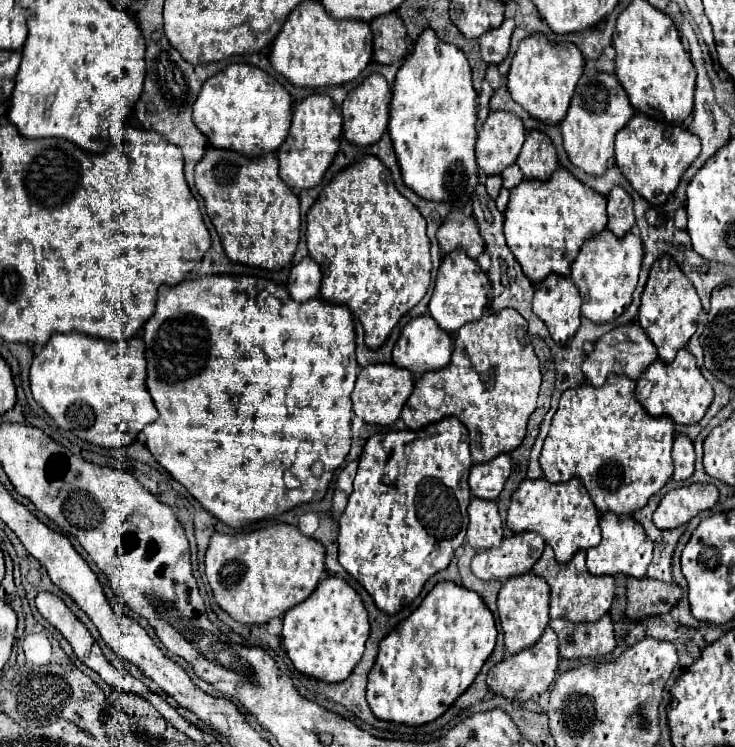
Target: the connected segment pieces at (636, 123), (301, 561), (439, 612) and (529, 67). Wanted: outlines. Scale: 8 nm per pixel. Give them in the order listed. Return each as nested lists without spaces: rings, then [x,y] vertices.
[[[636,113],[632,121],[616,135],[616,165],[630,185],[652,205],[660,207],[676,191],[680,177],[700,153],[700,139],[680,125],[658,123],[644,113]]]
[[[272,525],[236,535],[214,533],[206,551],[206,577],[222,611],[244,625],[264,625],[302,603],[324,577],[326,549],[292,525]]]
[[[452,581],[438,583],[422,601],[422,605],[402,621],[388,637],[380,641],[380,651],[376,663],[368,675],[366,701],[374,717],[404,725],[426,725],[438,719],[476,679],[482,665],[490,657],[496,643],[496,623],[494,615],[478,593],[468,591]]]
[[[530,35],[520,43],[516,55],[512,57],[508,89],[512,93],[512,99],[520,103],[532,117],[546,125],[558,125],[568,113],[568,105],[582,69],[584,57],[574,43],[566,43],[566,47],[560,47],[552,45],[544,35]]]

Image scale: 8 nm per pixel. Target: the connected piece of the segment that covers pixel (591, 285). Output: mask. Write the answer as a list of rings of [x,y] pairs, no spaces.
[[[604,229],[600,235],[586,241],[572,263],[570,279],[582,297],[582,315],[592,323],[608,323],[620,317],[632,303],[632,293],[638,283],[638,273],[642,267],[642,241],[638,235],[628,233],[618,239],[614,233]]]

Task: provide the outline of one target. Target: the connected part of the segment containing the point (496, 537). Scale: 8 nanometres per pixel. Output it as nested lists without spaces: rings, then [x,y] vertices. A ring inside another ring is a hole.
[[[472,499],[470,507],[470,523],[466,539],[476,551],[492,549],[502,543],[502,521],[498,515],[496,501],[480,501]]]

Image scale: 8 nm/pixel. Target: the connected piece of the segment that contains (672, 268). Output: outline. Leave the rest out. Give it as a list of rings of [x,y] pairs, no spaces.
[[[662,255],[650,269],[648,283],[642,293],[642,303],[638,311],[638,323],[658,347],[658,355],[662,361],[674,361],[676,353],[688,345],[690,337],[696,333],[698,315],[702,313],[702,303],[696,289],[690,285],[688,277],[684,277],[682,269],[670,255]]]

